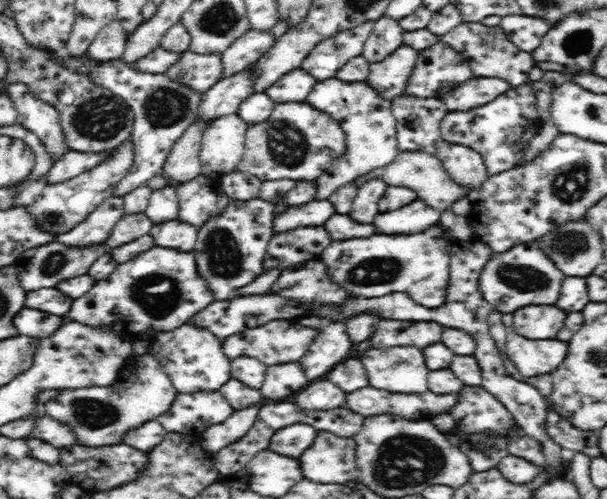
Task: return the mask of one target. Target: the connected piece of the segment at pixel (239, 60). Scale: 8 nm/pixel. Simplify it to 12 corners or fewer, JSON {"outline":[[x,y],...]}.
{"outline":[[248,30],[221,53],[222,77],[254,64],[274,44]]}

